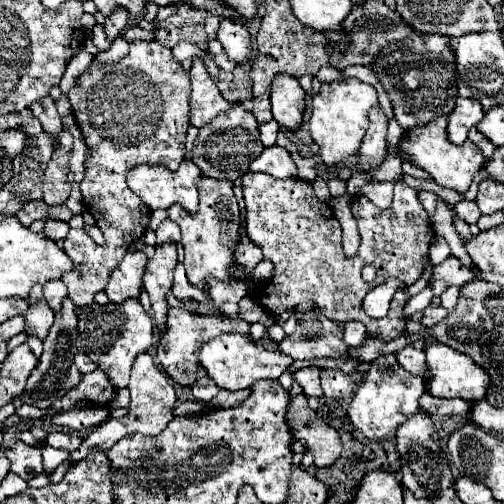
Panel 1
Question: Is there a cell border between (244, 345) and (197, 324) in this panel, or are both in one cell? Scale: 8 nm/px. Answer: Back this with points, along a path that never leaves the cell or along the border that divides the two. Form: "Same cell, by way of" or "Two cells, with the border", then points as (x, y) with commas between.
Two cells, with the border (206, 376), (205, 370), (202, 370), (201, 364), (198, 362), (198, 352), (201, 352), (202, 344), (225, 333), (249, 334)

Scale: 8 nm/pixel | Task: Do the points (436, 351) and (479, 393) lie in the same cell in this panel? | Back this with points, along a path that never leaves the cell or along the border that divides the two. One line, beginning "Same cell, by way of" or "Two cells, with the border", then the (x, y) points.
Same cell, by way of (459, 372)

